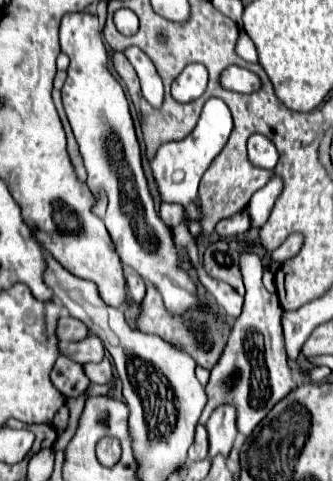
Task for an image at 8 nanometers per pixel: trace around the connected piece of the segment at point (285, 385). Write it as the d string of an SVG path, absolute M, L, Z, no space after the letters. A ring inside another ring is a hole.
M241 252L239 268L245 282L245 304L239 318L235 318L231 326L231 334L227 346L211 370L209 384L205 386L209 402L199 418L201 424L207 424L211 412L221 404L231 404L237 410L237 428L241 434L249 436L253 428L269 414L269 410L283 400L291 390L297 388L297 380L293 370L287 364L287 352L283 344L283 330L281 330L281 304L273 300L273 296L265 290L261 276L263 276L263 262L255 252Z

